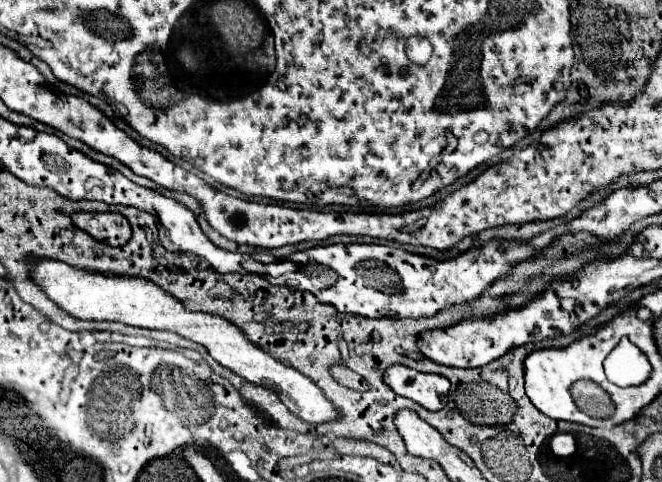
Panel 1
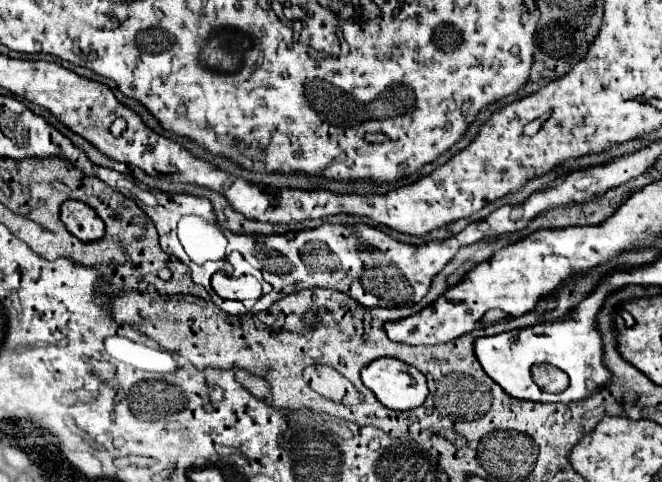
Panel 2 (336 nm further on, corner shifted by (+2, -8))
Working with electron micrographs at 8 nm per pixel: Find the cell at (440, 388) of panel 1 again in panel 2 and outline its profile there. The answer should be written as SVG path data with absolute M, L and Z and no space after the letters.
M394 357L374 359L362 369L360 377L376 399L394 411L420 407L428 397L426 377Z

